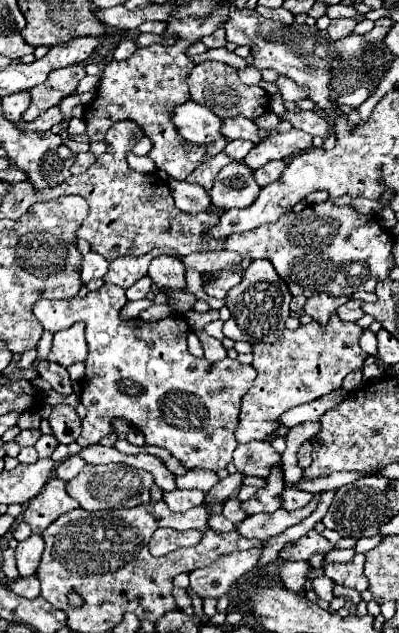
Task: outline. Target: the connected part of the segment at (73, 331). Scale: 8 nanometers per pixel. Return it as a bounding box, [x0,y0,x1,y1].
[48,323,88,367]

